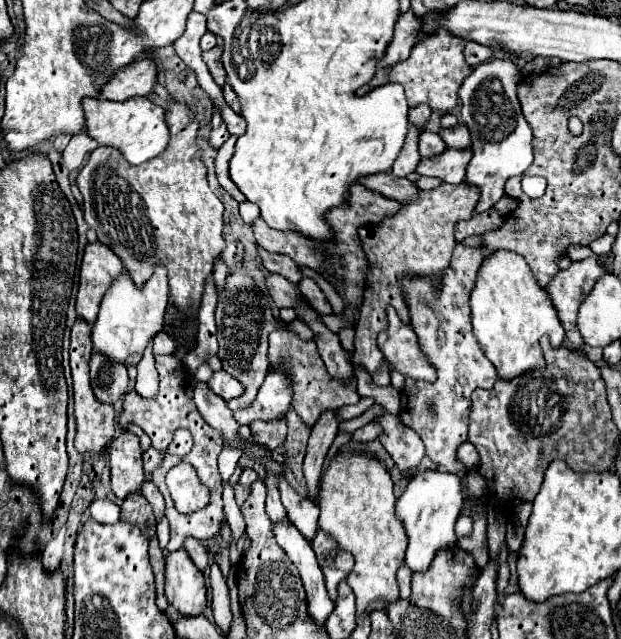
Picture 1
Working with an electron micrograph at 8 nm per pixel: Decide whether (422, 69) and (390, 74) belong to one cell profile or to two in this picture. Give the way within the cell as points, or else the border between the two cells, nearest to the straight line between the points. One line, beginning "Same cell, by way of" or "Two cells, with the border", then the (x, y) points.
Same cell, by way of (406, 69)

